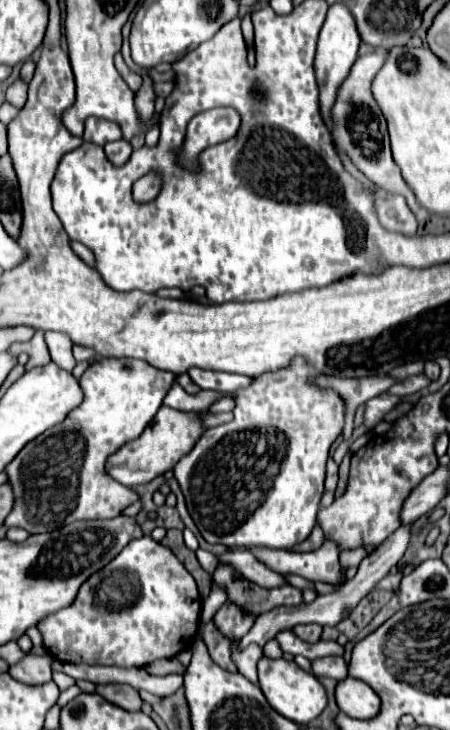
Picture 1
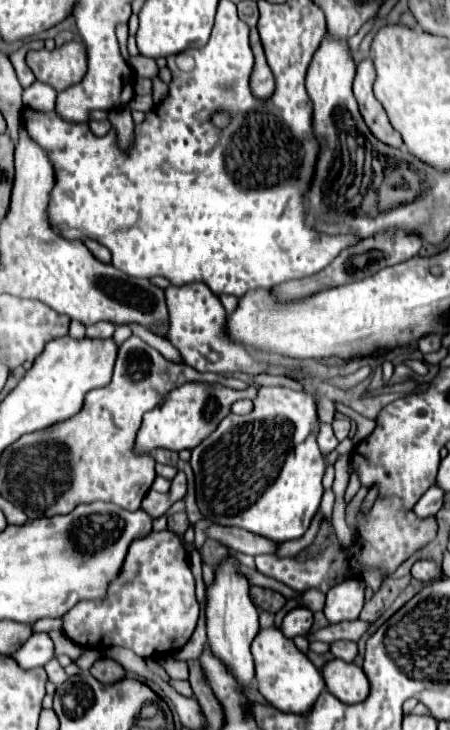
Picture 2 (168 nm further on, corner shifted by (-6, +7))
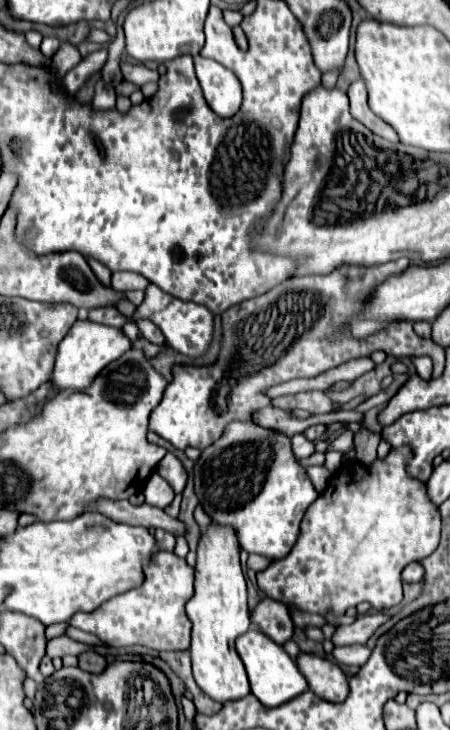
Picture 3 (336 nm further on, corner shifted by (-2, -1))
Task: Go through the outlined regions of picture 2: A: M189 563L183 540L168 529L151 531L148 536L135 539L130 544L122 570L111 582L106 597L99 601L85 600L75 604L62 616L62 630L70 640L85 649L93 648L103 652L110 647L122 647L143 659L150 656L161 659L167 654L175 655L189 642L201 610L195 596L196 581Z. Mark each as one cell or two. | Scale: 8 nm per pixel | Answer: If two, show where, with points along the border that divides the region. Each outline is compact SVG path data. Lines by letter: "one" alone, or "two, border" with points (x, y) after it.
A: one

